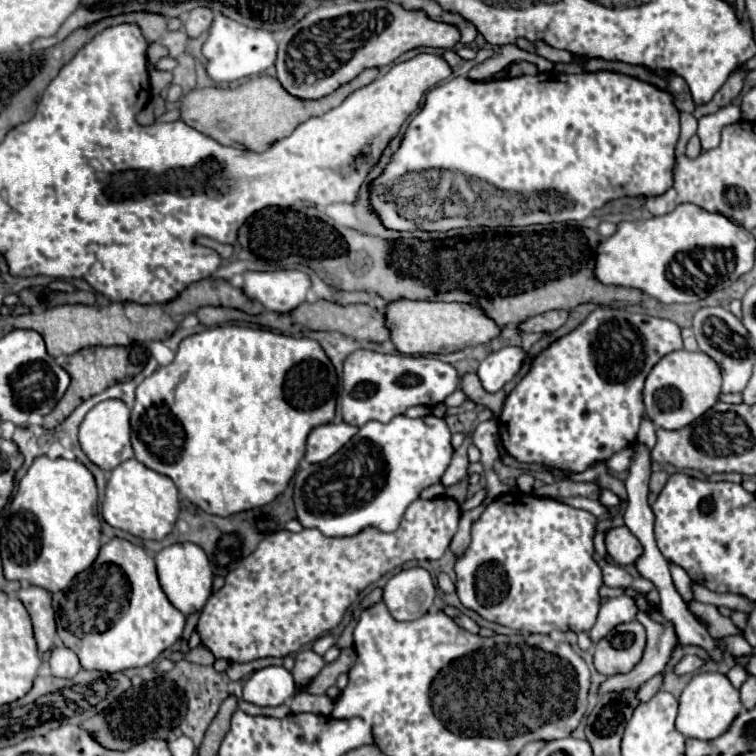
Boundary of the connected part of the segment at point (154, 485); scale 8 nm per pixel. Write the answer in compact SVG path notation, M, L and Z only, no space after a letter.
M128 459L112 469L112 475L106 483L106 497L102 503L102 517L116 529L128 531L140 539L164 539L178 517L180 499L174 481L166 475L160 475L136 459Z

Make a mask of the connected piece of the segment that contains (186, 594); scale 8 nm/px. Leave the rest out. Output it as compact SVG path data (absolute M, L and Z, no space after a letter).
M176 543L176 545L164 547L156 555L156 569L166 597L178 611L182 611L184 615L190 615L204 607L206 599L212 593L212 571L202 547L194 543Z

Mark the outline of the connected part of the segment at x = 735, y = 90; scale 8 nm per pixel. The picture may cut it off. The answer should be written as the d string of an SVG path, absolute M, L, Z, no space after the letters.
M740 65L736 71L732 71L732 75L728 77L728 81L720 87L720 91L714 95L714 99L708 103L708 105L700 105L696 107L694 111L694 117L700 119L704 115L710 115L710 113L716 113L718 109L726 107L740 91L742 91L742 85L744 85L744 77L748 75L748 71L744 69L744 65Z

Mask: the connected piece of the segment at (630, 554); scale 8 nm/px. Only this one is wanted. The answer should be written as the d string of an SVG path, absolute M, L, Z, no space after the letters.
M628 527L610 529L606 535L606 549L608 549L608 555L614 559L614 563L622 567L636 563L636 559L644 551L640 541L630 533Z

